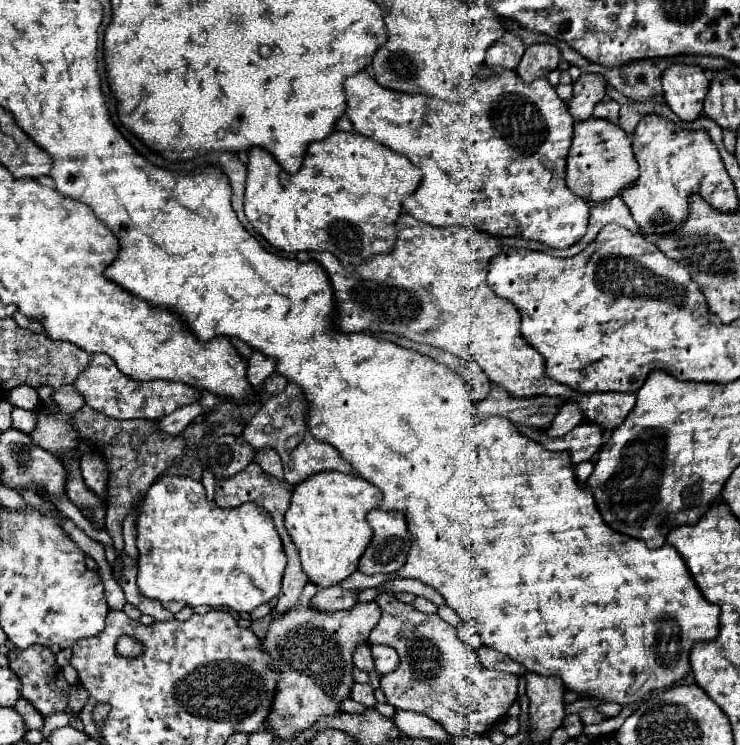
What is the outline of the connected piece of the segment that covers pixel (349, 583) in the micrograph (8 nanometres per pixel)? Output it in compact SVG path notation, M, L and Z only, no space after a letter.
M355 571L355 575L349 577L349 579L343 579L339 583L339 587L343 587L343 589L367 589L367 587L381 585L381 583L385 583L389 579L391 579L391 575L381 575L381 577L375 577L373 575L373 577L367 577L361 571Z

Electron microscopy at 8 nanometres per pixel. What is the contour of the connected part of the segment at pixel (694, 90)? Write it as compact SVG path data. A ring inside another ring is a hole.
M673 63L663 71L661 83L665 101L679 119L693 121L701 115L709 79L699 65Z

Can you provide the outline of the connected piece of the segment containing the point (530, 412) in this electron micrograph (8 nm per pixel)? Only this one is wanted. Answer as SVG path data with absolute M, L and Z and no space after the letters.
M495 385L491 393L475 405L477 419L487 419L491 415L507 417L513 423L523 423L537 429L547 429L549 423L555 419L557 411L563 407L563 399L549 397L549 395L535 395L515 399L503 387Z

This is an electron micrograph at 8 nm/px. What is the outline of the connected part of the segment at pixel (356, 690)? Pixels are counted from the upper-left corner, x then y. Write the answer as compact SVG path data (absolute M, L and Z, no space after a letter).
M355 683L351 687L351 699L355 699L357 703L363 703L365 707L373 707L375 705L373 687L371 685L363 685L363 683Z

